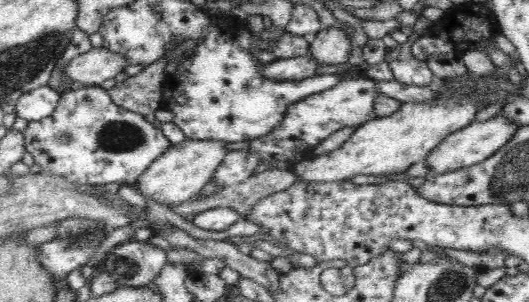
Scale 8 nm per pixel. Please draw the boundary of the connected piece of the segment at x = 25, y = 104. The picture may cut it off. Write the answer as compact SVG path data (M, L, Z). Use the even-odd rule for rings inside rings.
M48 85L22 94L16 102L16 116L31 121L38 121L51 116L61 100L61 94Z

